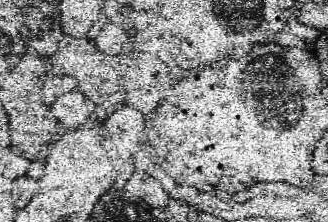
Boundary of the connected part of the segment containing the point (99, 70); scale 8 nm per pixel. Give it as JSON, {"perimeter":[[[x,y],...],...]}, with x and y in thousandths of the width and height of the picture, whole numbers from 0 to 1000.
{"perimeter":[[[189,162],[177,180],[177,225],[159,252],[159,324],[165,333],[213,333],[232,351],[238,369],[238,405],[274,441],[280,459],[299,450],[305,432],[329,432],[363,405],[366,342],[372,333],[372,297],[360,279],[360,261],[348,252],[311,252],[280,180],[262,171],[213,171],[213,162]]]}

